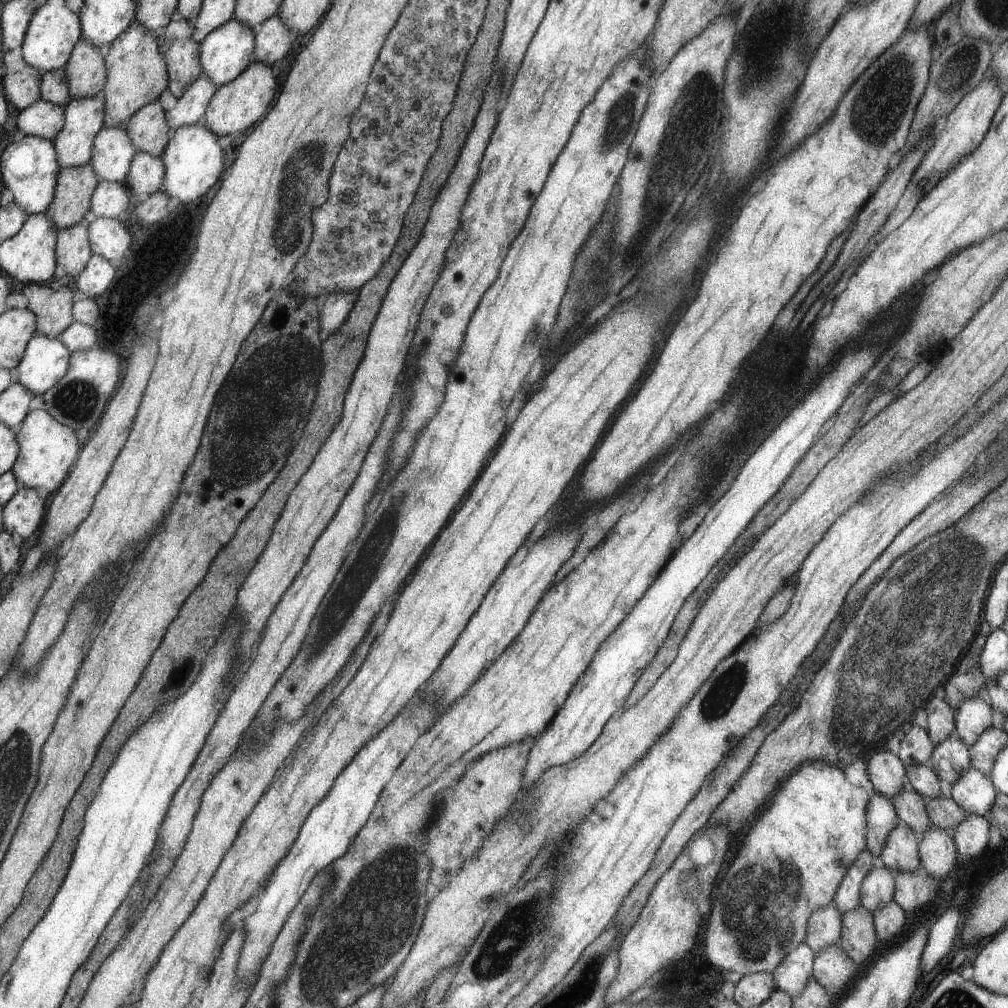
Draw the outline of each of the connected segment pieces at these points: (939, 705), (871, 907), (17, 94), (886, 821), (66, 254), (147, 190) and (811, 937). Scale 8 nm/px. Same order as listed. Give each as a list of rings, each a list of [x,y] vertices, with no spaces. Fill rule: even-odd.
[[[930,697],[924,708],[927,714],[927,733],[934,744],[940,744],[955,731],[955,712],[945,699]]]
[[[870,869],[861,886],[861,906],[874,914],[894,898],[896,872],[892,869]]]
[[[30,65],[23,70],[6,73],[3,78],[9,101],[23,111],[40,100],[40,74]]]
[[[874,792],[867,804],[866,849],[872,856],[881,856],[889,832],[900,824],[893,802]]]
[[[82,219],[74,226],[63,228],[58,235],[58,266],[62,266],[68,276],[76,278],[88,266],[89,260],[93,258],[89,228],[88,221]]]
[[[138,151],[124,184],[132,196],[150,196],[162,188],[164,177],[164,161],[159,156]]]
[[[833,905],[815,909],[809,920],[805,943],[818,954],[838,946],[841,937],[843,914]]]

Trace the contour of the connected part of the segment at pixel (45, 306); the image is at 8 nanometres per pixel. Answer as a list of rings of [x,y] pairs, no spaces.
[[[27,284],[22,290],[28,298],[27,308],[37,316],[37,333],[59,337],[75,320],[74,300],[69,287],[52,290],[42,284]]]

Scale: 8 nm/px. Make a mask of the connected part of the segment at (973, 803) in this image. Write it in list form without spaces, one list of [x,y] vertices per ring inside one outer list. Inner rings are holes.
[[[970,767],[953,785],[950,799],[955,800],[960,808],[963,808],[968,815],[978,815],[986,817],[991,806],[997,797],[997,790],[994,788],[993,782],[988,775],[982,771]]]

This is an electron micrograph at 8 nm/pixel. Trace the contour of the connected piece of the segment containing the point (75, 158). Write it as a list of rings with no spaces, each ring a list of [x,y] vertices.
[[[100,93],[91,97],[74,97],[63,108],[65,123],[53,143],[59,154],[59,163],[62,167],[77,167],[88,164],[93,158],[93,143],[106,126],[105,96]]]

